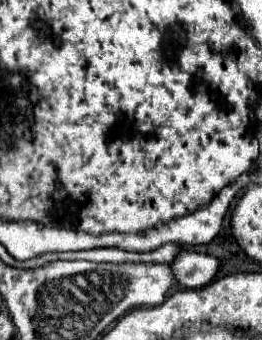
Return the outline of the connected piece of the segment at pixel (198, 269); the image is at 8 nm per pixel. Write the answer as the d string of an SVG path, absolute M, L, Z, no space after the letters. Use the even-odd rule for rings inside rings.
M179 251L171 263L173 277L181 287L203 287L207 285L217 273L219 261L211 255L193 253L193 251Z

